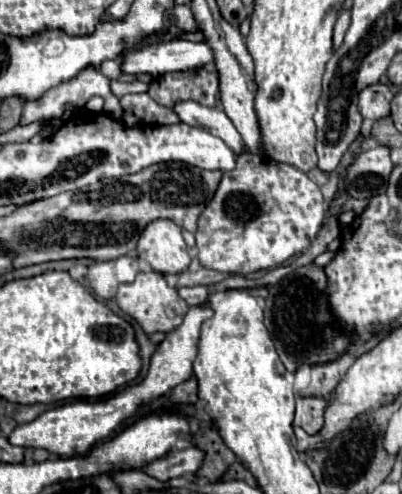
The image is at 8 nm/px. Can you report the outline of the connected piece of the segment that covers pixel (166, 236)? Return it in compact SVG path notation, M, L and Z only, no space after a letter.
M156 219L148 223L138 239L138 257L148 261L150 267L158 273L182 273L190 265L190 253L182 239L182 229L170 219Z

